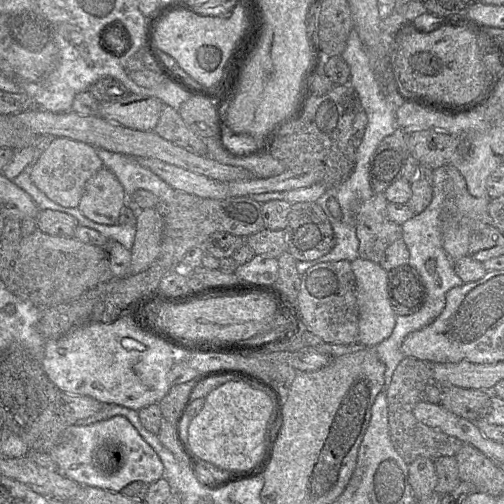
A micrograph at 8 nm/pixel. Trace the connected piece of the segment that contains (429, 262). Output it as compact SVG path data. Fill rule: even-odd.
M445 166L433 170L433 198L430 204L423 212L414 215L412 219L401 225L402 238L410 253L408 264L420 275L425 289L425 297L420 309L413 314L396 316L395 327L391 335L373 347L385 366L383 391L389 386L395 368L405 357L401 346L406 336L433 322L445 306L446 293L450 289L464 284L455 273L454 261L447 255L442 246L441 212L445 201L444 186L446 179Z

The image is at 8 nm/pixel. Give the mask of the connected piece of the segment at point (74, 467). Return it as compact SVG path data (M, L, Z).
M114 416L91 425L75 424L49 453L58 471L80 485L120 492L131 482L151 484L164 477L164 465L158 454L124 416Z

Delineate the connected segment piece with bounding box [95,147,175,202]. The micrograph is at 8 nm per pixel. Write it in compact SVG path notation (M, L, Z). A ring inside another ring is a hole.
M100 147L95 149L103 161L103 166L109 169L122 184L126 197L131 197L138 189L152 192L158 197L159 202L173 197L175 189L158 175L140 165L136 158Z

